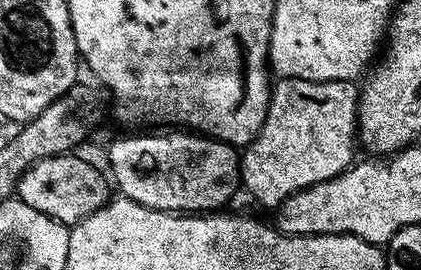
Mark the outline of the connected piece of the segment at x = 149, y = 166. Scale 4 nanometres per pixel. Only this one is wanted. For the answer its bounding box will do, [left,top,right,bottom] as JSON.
[109,131,242,215]

